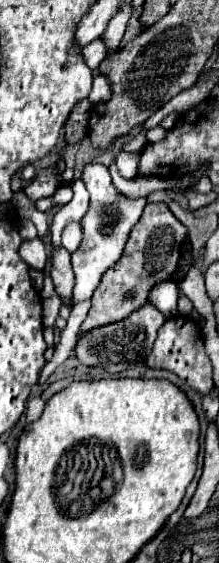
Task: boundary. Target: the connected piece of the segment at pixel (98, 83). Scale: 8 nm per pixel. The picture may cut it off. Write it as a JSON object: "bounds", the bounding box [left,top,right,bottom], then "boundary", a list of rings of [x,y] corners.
{"bounds":[89,75,111,105],"boundary":[[[105,75],[93,77],[89,101],[93,105],[97,105],[97,103],[105,103],[107,99],[111,99],[111,83],[109,83],[109,79]]]}

